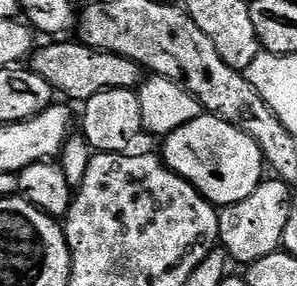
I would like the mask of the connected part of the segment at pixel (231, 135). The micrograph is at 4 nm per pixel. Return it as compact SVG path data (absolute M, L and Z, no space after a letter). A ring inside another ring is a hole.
M203 114L192 122L180 126L165 137L166 144L160 155L167 166L180 178L184 178L209 204L225 206L235 204L264 179L264 161L260 146L248 138L243 128L237 128L218 116Z

